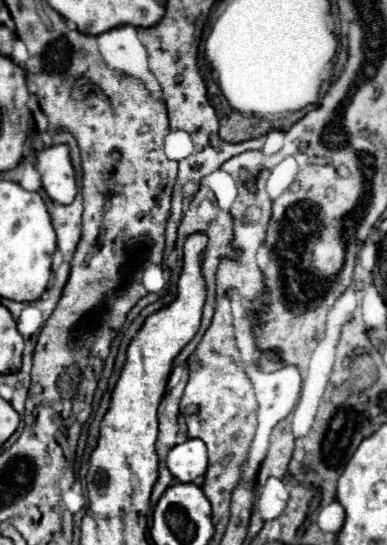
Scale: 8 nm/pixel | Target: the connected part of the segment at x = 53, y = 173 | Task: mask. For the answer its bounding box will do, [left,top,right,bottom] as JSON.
[36,146,76,204]

